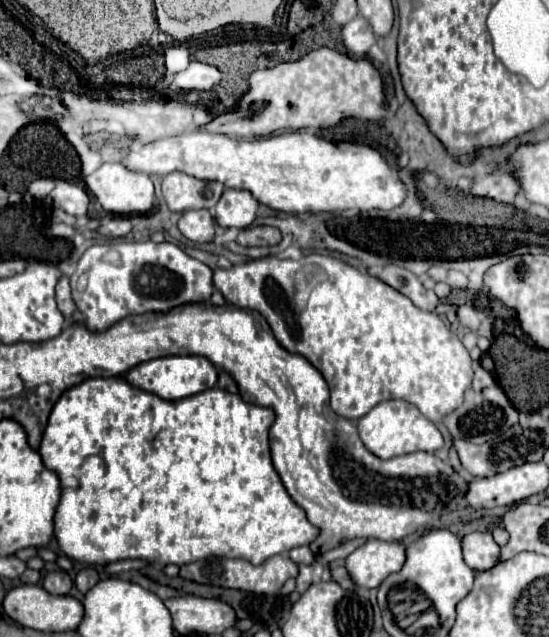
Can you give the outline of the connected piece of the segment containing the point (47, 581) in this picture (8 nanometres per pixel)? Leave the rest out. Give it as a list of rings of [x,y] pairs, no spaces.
[[[54,571],[44,577],[42,587],[52,595],[68,595],[68,591],[72,587],[72,579],[68,577],[66,571]]]

